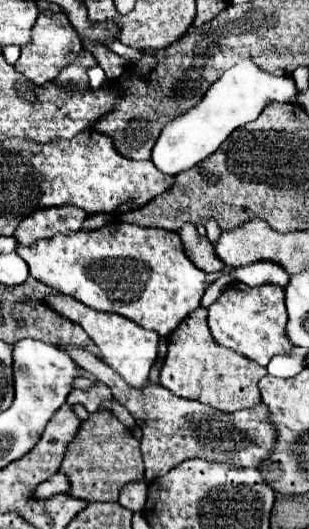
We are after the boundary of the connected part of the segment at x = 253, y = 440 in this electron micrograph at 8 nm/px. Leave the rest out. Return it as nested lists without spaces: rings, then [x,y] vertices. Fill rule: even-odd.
[[[66,347],[68,355],[90,375],[94,375],[100,383],[106,383],[114,395],[114,401],[124,405],[138,427],[142,429],[142,457],[146,465],[146,479],[156,479],[166,475],[172,467],[186,459],[204,459],[214,463],[228,463],[236,467],[258,467],[274,447],[274,427],[268,421],[266,405],[256,405],[252,409],[240,409],[234,413],[220,413],[214,407],[208,407],[198,401],[182,399],[162,387],[160,383],[152,383],[148,379],[146,387],[132,389],[126,385],[118,373],[114,373],[106,363],[96,359],[86,349]]]

